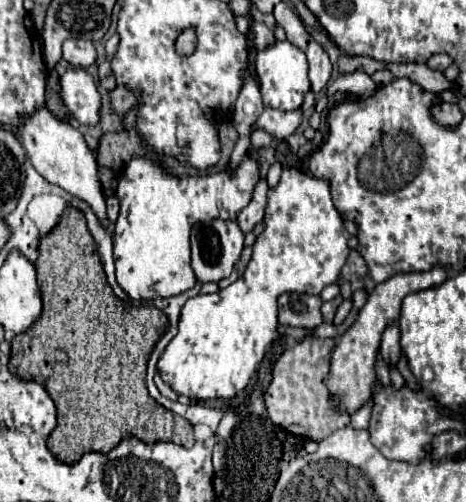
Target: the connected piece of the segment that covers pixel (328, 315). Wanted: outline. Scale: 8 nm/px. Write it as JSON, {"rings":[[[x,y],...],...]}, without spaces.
{"rings":[[[337,296],[337,298],[329,300],[329,302],[323,302],[323,308],[321,308],[321,312],[323,312],[323,320],[325,320],[325,322],[333,322],[335,310],[337,310],[337,306],[339,306],[341,302],[343,302],[343,298],[341,298],[341,296]]]}

